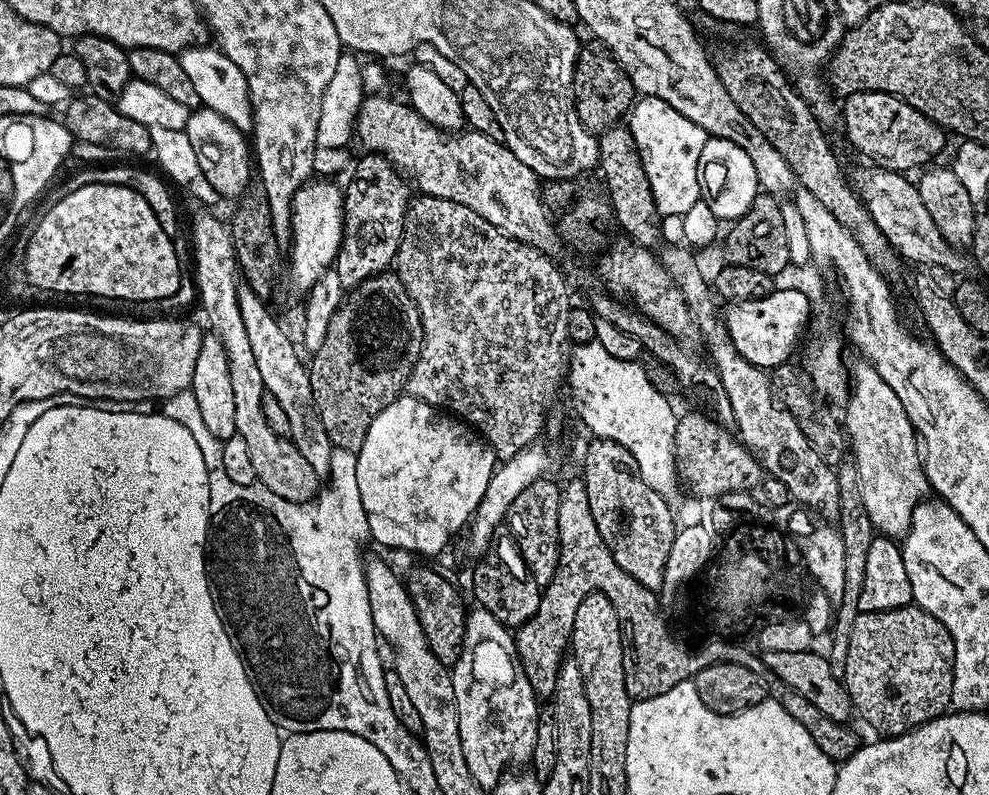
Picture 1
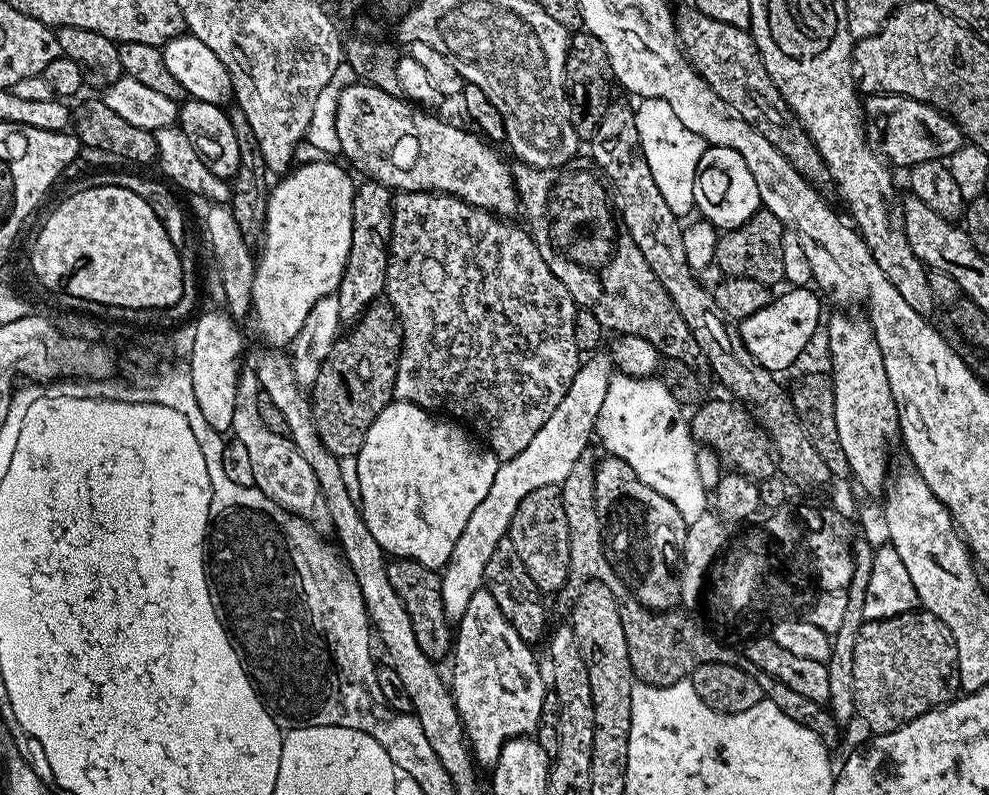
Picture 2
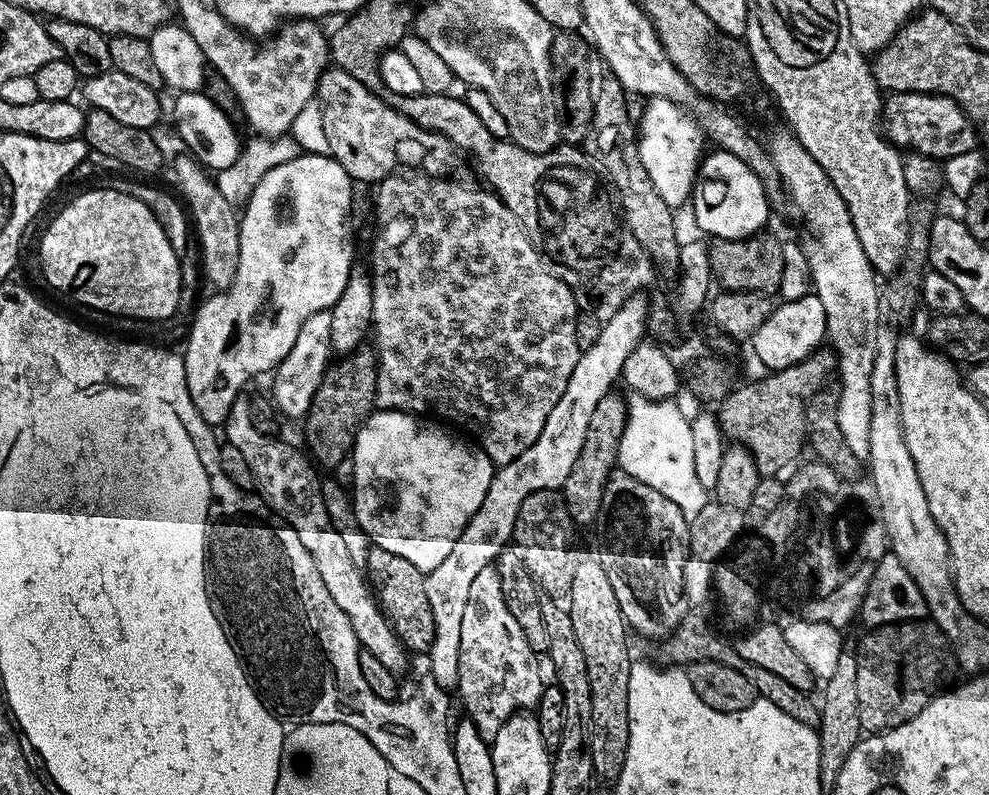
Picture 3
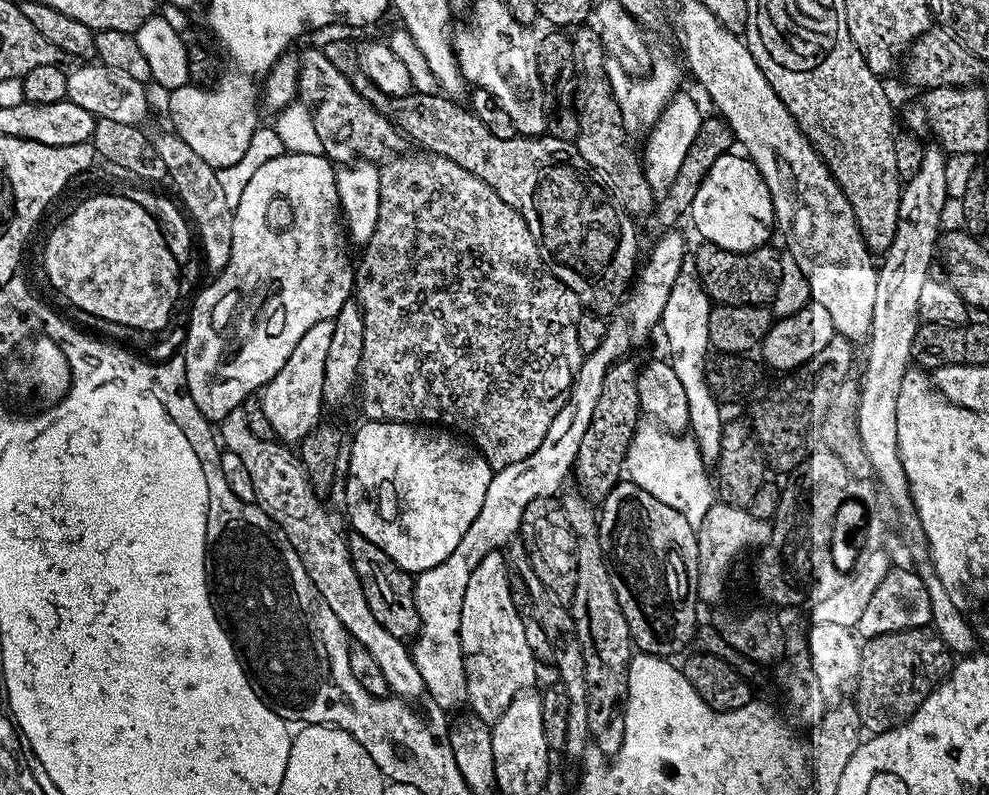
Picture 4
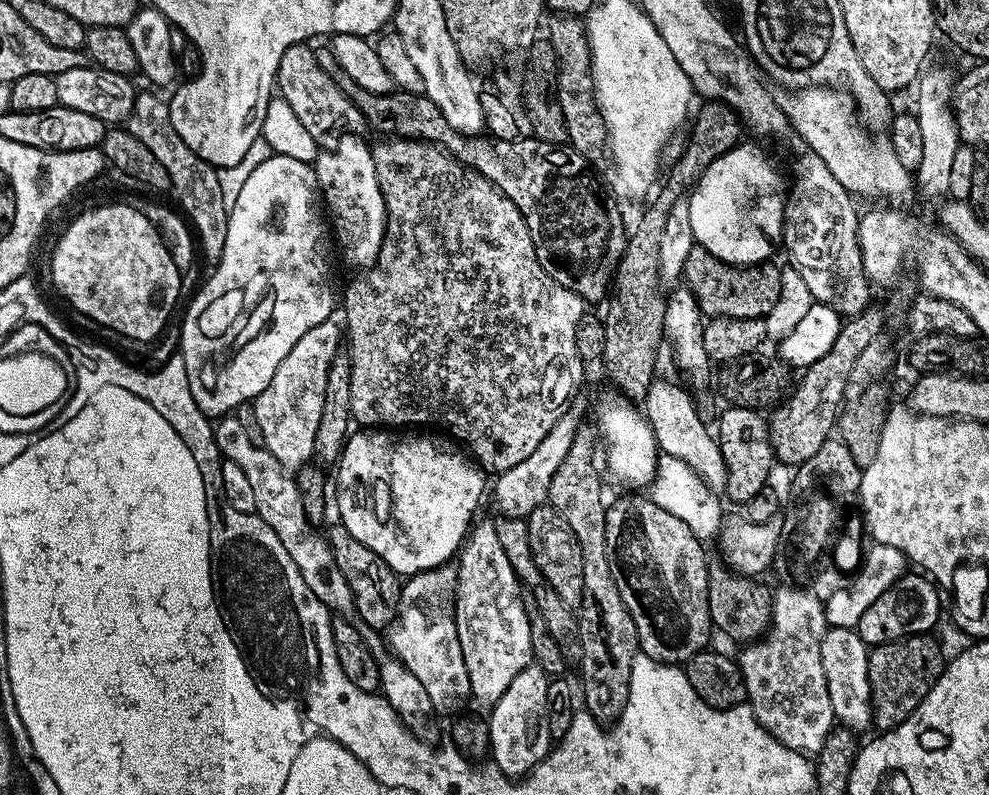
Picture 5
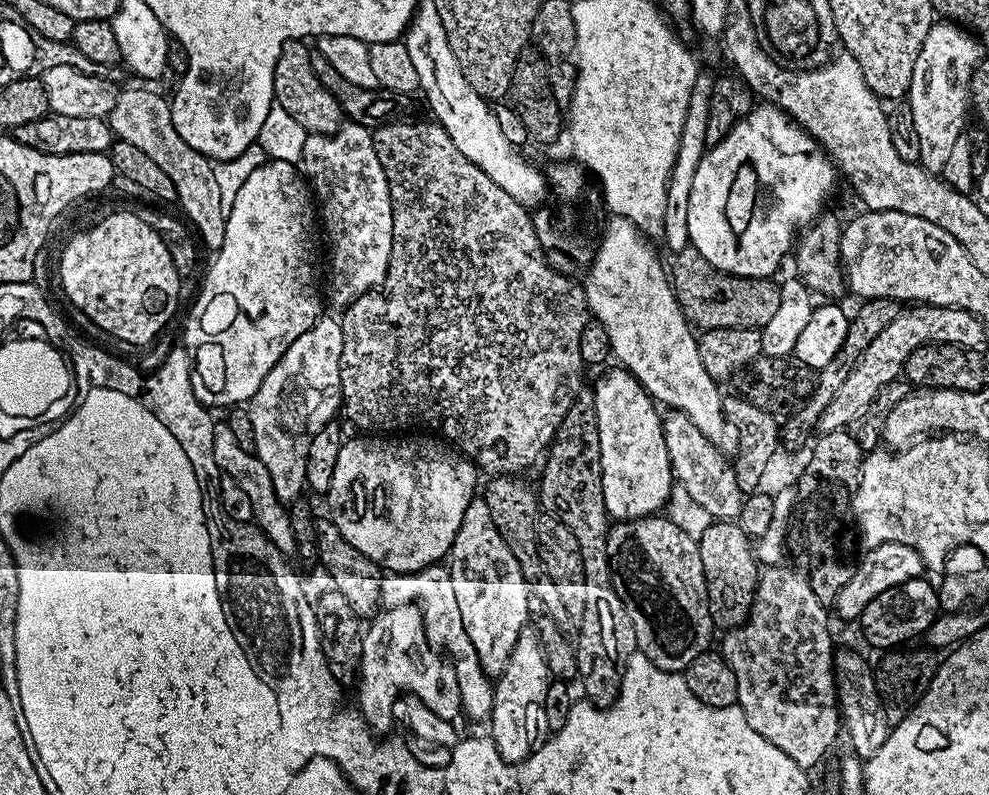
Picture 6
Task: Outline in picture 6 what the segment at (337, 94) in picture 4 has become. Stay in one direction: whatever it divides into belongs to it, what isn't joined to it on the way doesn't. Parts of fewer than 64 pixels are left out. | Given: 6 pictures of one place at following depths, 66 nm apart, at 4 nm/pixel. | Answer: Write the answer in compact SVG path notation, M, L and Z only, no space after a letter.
M291 40L282 46L282 54L274 66L275 103L294 118L295 122L305 128L308 134L328 136L340 129L342 113L334 94L322 86L320 79L310 66L310 48L304 40Z

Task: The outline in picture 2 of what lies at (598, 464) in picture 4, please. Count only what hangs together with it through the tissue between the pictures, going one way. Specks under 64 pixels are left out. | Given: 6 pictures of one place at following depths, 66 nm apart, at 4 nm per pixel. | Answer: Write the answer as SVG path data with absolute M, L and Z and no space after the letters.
M591 451L583 452L578 462L574 462L570 474L566 474L566 478L560 484L562 510L566 510L566 526L570 534L570 572L573 577L584 572L585 581L605 584L612 592L619 593L622 581L612 563L608 561L607 552L604 551L604 531L600 525L594 498L594 474L598 460L592 455Z

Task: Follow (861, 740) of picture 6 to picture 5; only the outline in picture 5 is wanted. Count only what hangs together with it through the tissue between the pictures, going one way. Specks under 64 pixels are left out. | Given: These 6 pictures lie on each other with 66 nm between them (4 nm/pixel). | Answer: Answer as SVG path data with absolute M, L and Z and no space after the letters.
M829 627L820 643L822 670L826 670L826 686L830 690L830 706L836 720L855 734L862 734L873 727L872 695L868 677L869 645L860 633L851 628Z

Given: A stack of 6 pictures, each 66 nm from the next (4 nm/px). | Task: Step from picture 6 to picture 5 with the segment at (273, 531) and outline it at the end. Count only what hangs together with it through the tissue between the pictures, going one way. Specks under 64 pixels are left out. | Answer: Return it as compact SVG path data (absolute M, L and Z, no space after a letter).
M234 414L217 419L214 431L221 457L234 462L234 466L238 466L242 474L246 474L246 479L254 490L255 515L261 516L270 526L270 530L274 530L274 534L282 538L282 546L286 546L286 554L294 558L294 566L298 566L308 589L333 613L348 614L348 611L351 613L354 605L350 586L335 565L327 539L307 520L303 512L302 494L299 493L295 479L276 461L267 448L253 439Z

